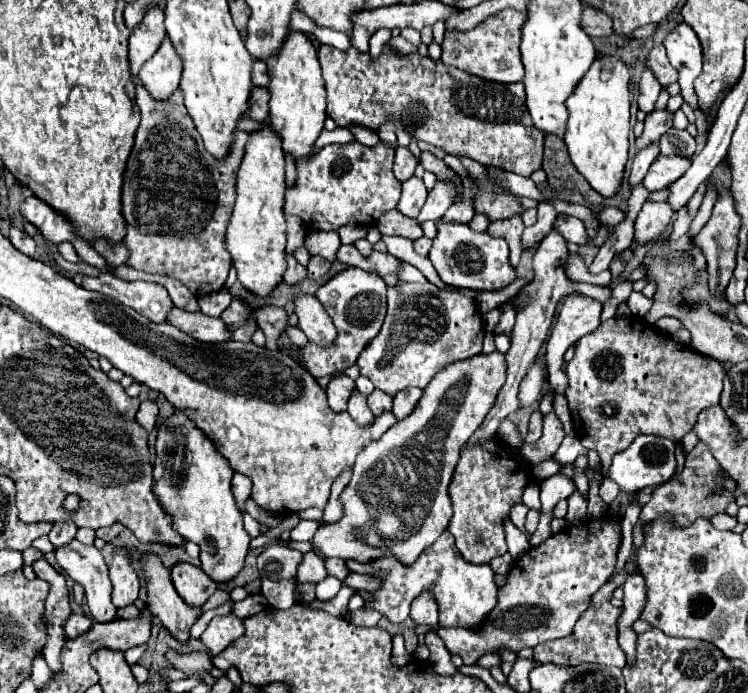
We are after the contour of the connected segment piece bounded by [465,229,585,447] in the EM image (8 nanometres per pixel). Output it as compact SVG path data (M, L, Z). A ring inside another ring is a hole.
M553 229L537 247L537 253L533 257L533 269L535 269L535 277L531 283L527 283L519 293L517 293L517 303L521 303L521 307L517 307L517 321L511 333L511 347L507 351L507 381L501 387L501 391L497 393L495 405L489 409L489 413L485 415L485 421L481 423L481 427L471 435L471 439L465 443L465 447L475 447L477 443L483 443L487 439L491 439L493 435L497 435L501 421L519 409L519 401L517 401L517 391L519 391L519 383L523 379L523 375L527 373L533 355L537 355L537 351L541 349L541 345L547 339L549 327L553 323L553 315L555 315L555 307L559 303L559 299L563 299L569 291L581 291L585 293L585 289L581 289L581 285L571 285L571 281L565 277L565 262L569 255L567 249L567 241L565 237L561 237L561 233L557 229Z

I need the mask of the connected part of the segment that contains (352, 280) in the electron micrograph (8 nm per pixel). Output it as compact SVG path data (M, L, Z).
M349 267L323 283L315 295L337 327L337 339L325 347L307 343L299 349L297 359L309 369L313 377L319 379L323 375L339 373L351 367L357 361L357 355L365 349L365 345L379 333L387 311L387 283L375 273Z

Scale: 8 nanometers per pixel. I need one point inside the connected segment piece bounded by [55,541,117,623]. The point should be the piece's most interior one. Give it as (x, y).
(83, 563)

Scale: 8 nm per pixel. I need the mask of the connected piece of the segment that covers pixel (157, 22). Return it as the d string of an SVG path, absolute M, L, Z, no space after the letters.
M155 7L145 15L145 19L137 25L137 29L133 29L129 37L129 63L133 77L137 75L137 71L141 71L145 61L151 59L151 55L155 55L163 37L165 37L163 11Z

